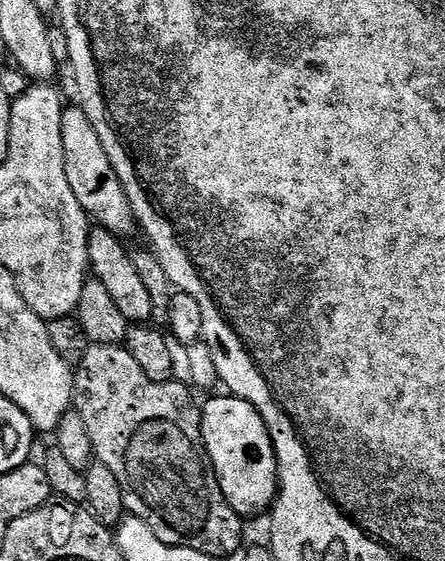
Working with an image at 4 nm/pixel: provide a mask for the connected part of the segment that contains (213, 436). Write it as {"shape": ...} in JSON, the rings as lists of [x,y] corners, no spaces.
{"shape":[[[224,396],[213,398],[209,403],[204,403],[201,411],[201,438],[205,441],[205,452],[209,455],[209,464],[217,475],[217,482],[221,486],[227,504],[236,514],[261,514],[270,509],[274,498],[277,497],[277,456],[278,451],[273,445],[269,429],[263,424],[263,416],[247,400]]]}

